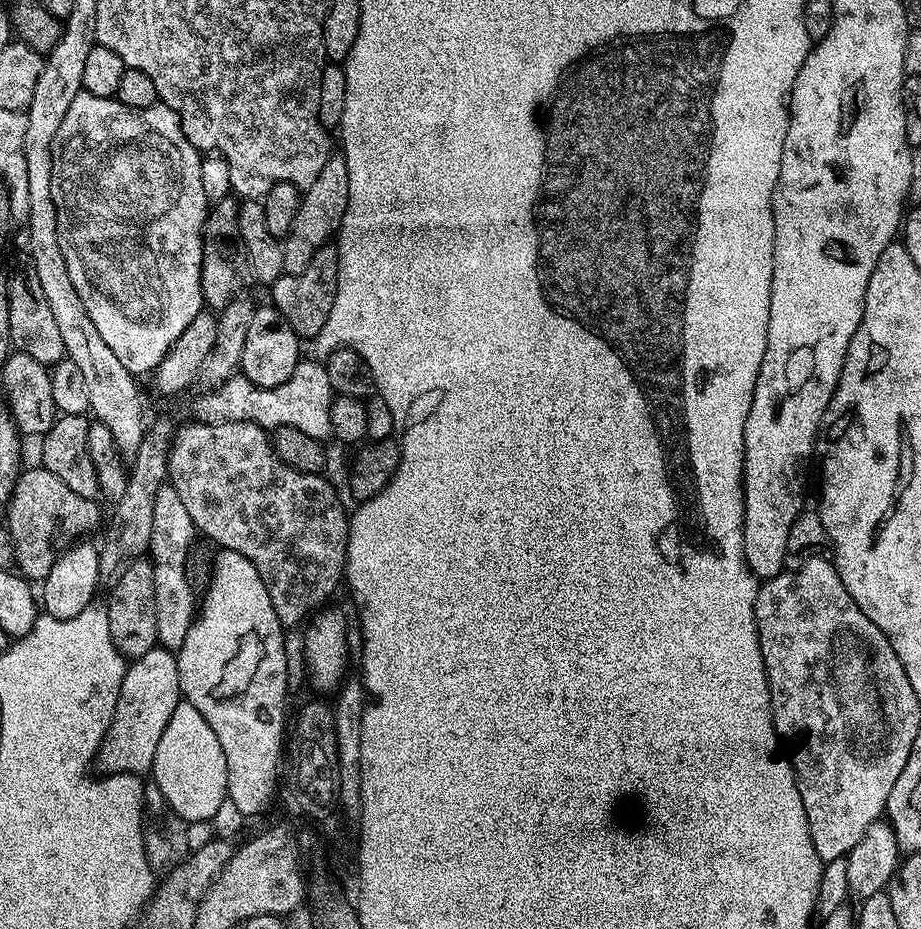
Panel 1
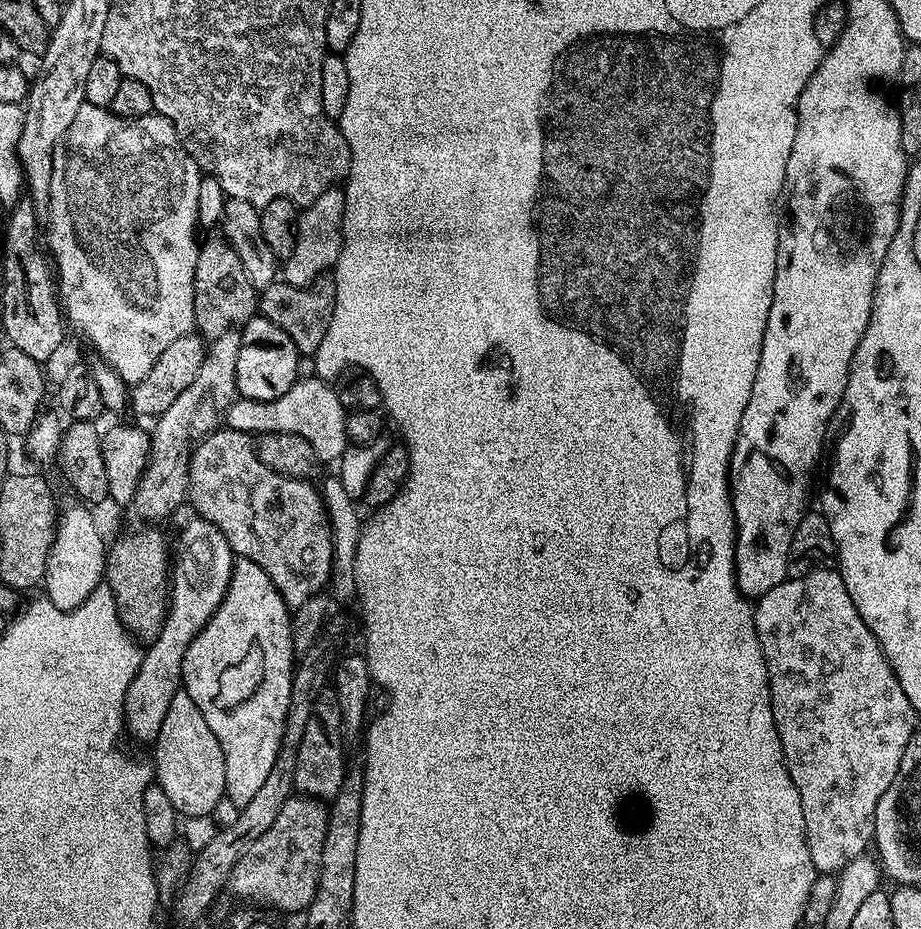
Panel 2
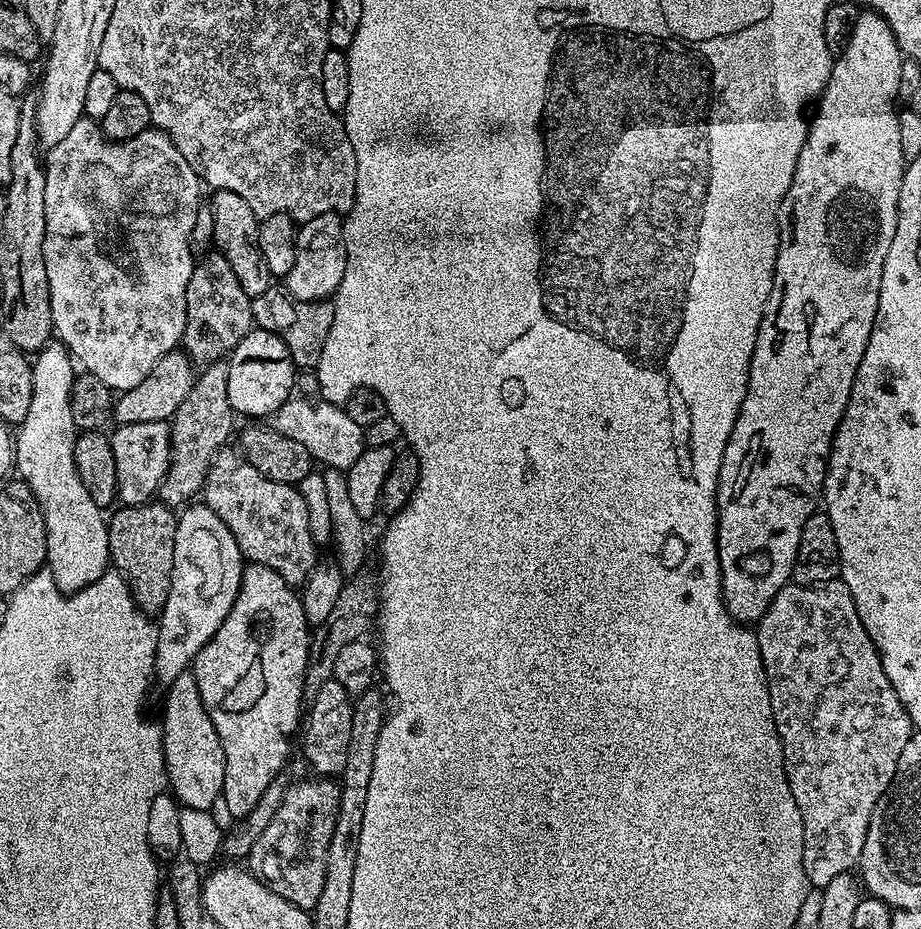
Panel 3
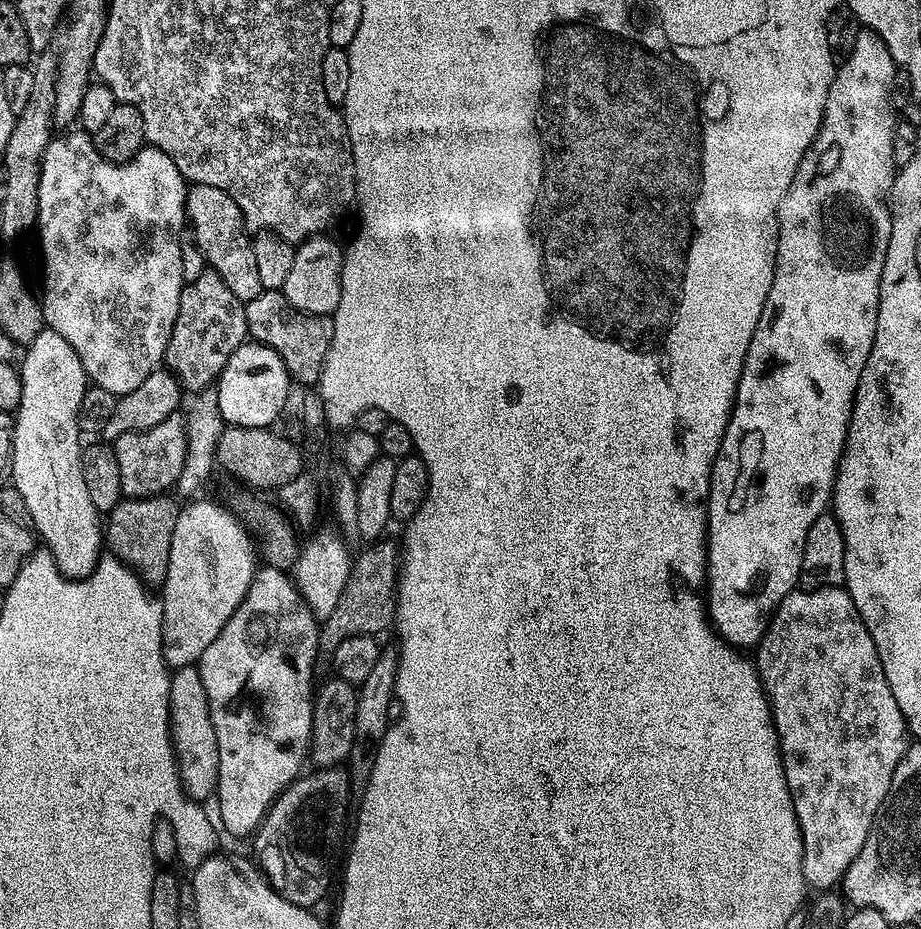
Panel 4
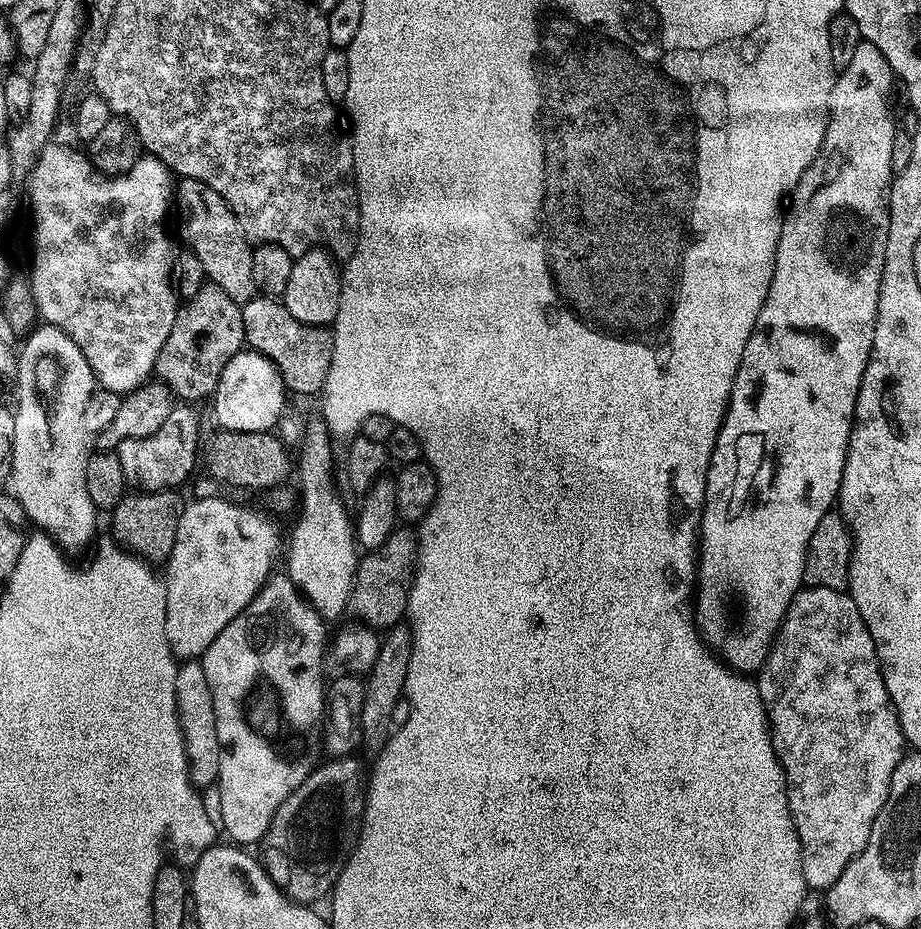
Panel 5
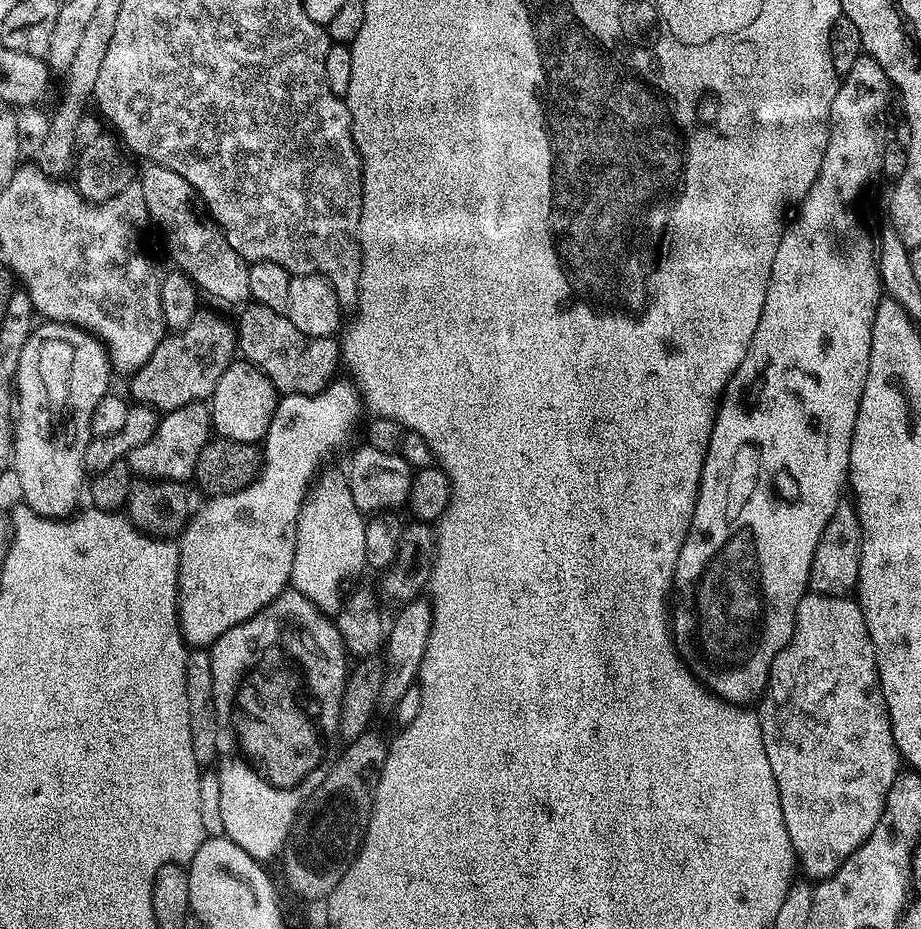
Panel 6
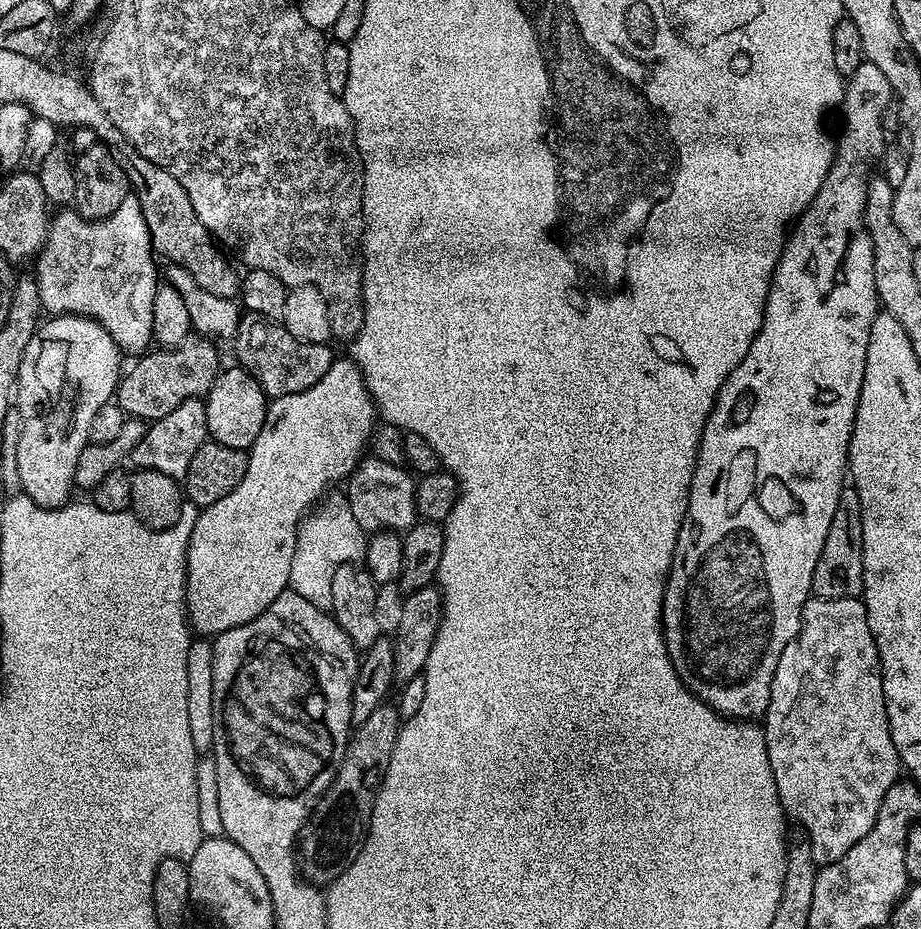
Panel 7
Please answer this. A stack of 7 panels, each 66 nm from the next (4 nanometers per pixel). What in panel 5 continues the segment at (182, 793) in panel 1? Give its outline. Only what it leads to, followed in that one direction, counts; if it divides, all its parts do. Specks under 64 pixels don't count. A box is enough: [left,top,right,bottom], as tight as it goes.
[175,658,221,788]

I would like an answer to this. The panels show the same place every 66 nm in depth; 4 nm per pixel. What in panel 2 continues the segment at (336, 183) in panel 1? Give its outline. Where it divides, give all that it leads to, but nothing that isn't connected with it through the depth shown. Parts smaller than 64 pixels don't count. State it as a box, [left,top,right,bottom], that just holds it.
[282,186,344,288]

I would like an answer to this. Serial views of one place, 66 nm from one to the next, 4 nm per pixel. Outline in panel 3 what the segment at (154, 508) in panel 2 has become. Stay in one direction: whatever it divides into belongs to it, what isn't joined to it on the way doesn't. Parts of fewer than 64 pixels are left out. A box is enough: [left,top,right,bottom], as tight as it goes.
[159,361,235,510]

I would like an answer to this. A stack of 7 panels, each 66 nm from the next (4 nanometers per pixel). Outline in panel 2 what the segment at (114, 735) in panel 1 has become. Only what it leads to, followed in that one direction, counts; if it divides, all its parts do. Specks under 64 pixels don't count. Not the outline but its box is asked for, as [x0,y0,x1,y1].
[124,518,234,746]

